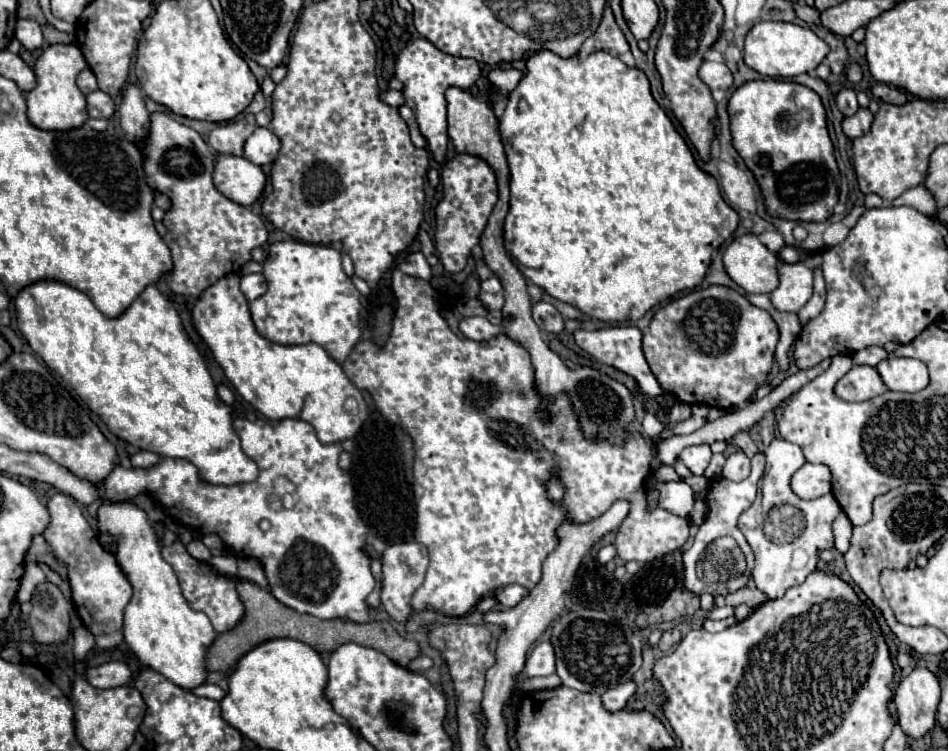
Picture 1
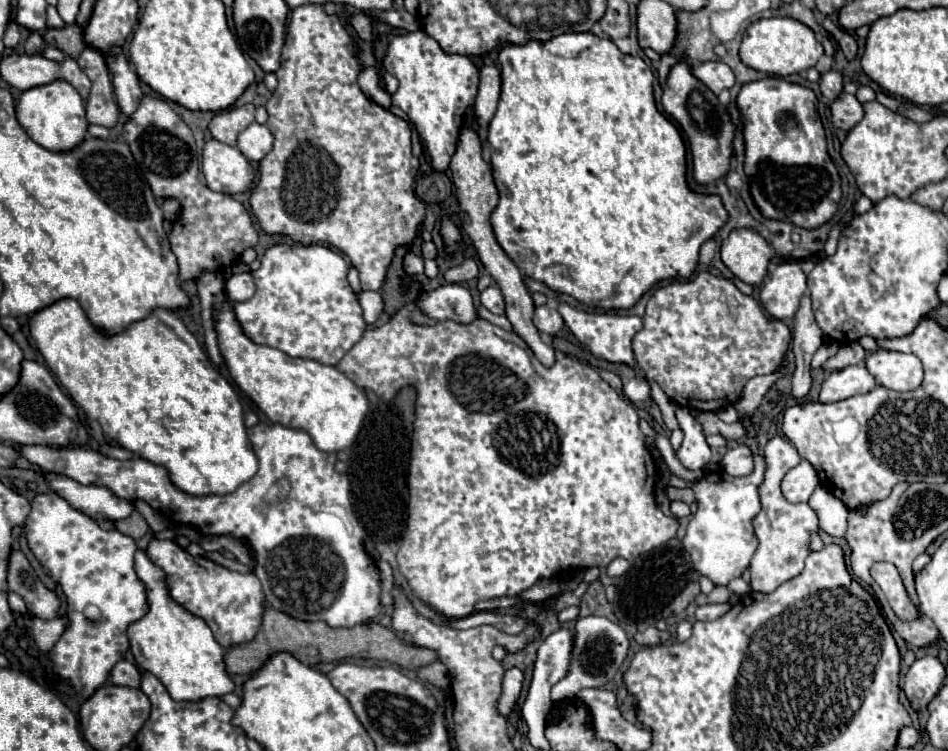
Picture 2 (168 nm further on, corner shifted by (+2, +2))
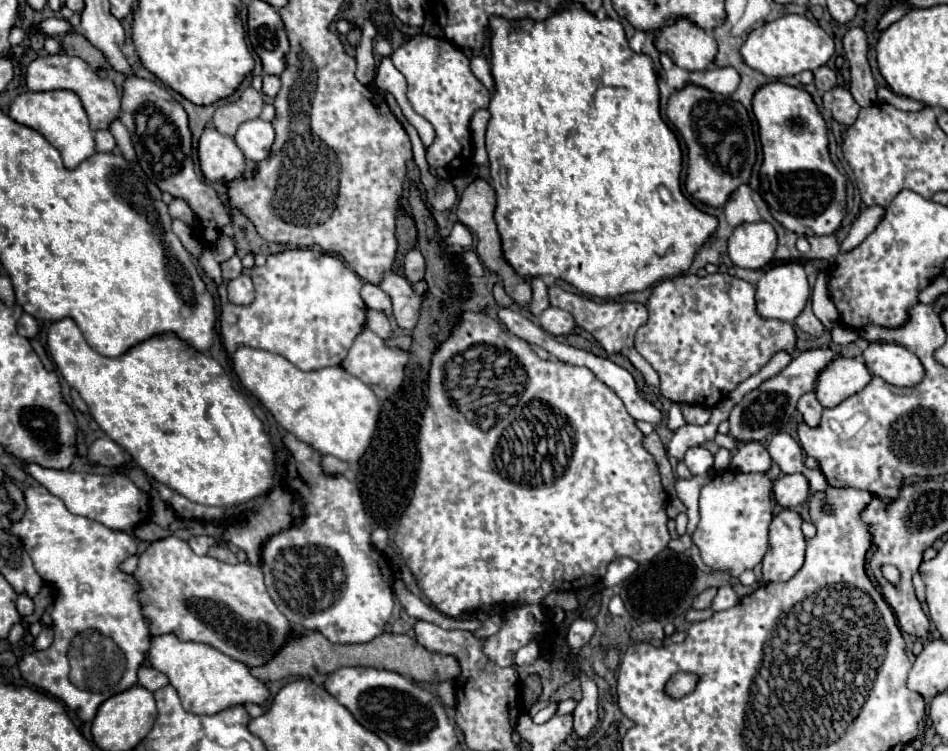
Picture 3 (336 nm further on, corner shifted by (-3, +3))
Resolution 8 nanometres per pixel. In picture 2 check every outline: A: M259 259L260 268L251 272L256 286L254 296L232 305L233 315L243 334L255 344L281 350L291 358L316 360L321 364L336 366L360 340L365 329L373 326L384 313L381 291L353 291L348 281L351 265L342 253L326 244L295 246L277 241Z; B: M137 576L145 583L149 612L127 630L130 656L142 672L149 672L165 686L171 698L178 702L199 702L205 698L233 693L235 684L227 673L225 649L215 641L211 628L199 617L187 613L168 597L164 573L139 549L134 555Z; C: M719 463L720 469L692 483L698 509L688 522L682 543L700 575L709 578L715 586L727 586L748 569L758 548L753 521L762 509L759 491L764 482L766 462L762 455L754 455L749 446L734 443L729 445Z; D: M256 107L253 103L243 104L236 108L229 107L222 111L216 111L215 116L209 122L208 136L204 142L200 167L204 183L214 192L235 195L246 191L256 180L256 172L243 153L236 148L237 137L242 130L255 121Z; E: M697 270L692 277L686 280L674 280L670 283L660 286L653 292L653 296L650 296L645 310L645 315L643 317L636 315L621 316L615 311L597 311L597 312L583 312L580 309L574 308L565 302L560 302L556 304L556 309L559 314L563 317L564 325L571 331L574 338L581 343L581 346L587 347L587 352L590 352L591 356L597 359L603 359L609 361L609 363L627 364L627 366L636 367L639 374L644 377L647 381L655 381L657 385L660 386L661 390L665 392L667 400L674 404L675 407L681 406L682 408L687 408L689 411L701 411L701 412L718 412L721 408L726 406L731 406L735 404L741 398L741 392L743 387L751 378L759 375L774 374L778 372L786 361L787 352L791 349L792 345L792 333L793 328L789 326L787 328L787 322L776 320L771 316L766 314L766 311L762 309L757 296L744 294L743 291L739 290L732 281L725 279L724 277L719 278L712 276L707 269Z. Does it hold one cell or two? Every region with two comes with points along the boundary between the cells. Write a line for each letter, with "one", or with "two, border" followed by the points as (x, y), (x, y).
A: two, border (358, 293), (357, 299), (366, 327)
B: one
C: two, border (754, 455), (753, 468), (747, 475), (735, 476), (720, 469)
D: two, border (208, 136), (222, 141), (235, 146)
E: two, border (642, 317), (642, 327), (631, 339), (631, 349), (636, 366)

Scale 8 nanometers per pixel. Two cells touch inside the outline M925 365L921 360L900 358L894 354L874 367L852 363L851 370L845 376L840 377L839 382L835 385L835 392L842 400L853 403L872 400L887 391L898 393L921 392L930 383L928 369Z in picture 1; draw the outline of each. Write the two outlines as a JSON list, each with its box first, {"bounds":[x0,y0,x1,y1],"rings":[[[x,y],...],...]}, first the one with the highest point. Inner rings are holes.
[{"bounds":[874,354,930,393],"rings":[[[891,354],[886,360],[874,366],[881,375],[888,391],[917,393],[930,383],[927,366],[921,360],[903,358]]]},{"bounds":[835,363,887,403],"rings":[[[852,363],[852,368],[840,377],[835,385],[839,398],[847,402],[859,403],[872,400],[887,392],[881,375],[872,366]]]}]

